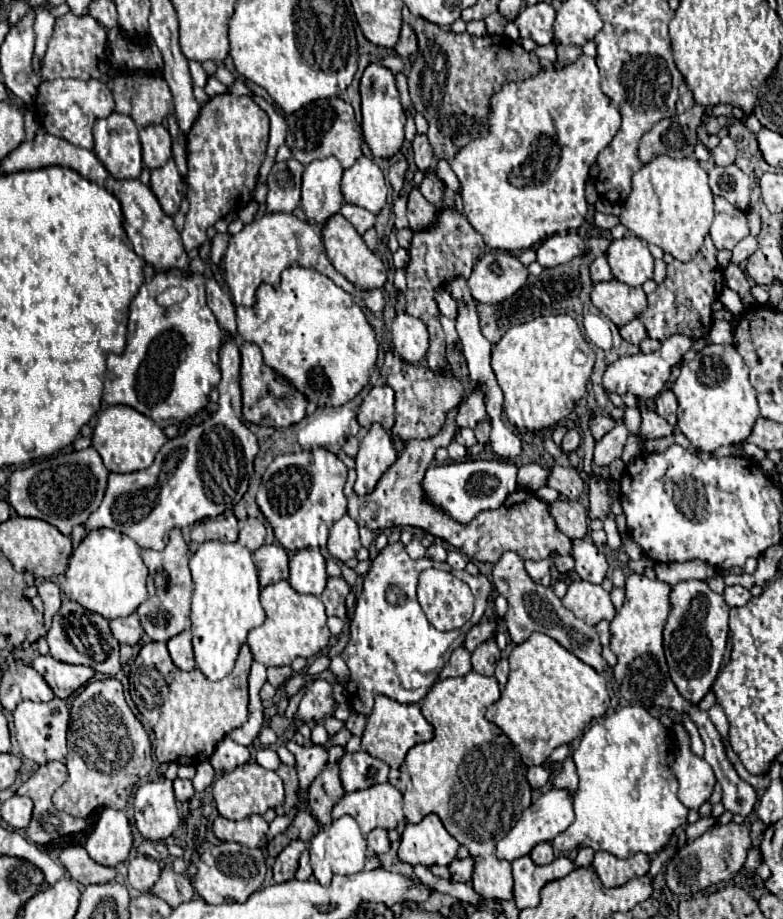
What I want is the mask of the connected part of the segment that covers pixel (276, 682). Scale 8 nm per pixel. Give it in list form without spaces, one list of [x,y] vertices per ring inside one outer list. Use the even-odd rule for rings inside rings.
[[[290,666],[268,668],[268,682],[270,682],[274,688],[280,688],[290,676],[292,676],[292,668],[290,668]]]

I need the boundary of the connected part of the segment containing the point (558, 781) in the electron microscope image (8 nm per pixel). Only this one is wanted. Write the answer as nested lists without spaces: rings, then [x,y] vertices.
[[[566,758],[562,762],[560,772],[554,772],[554,776],[552,776],[552,788],[568,790],[568,794],[572,796],[574,790],[576,790],[576,786],[578,786],[578,774],[576,774],[574,762],[572,762],[572,758]]]

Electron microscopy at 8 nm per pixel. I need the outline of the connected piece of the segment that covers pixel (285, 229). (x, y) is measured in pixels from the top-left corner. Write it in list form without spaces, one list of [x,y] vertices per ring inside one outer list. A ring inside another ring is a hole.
[[[284,212],[264,214],[264,216],[256,218],[252,224],[246,224],[242,228],[242,232],[234,234],[230,240],[230,246],[224,254],[224,270],[226,270],[224,280],[226,280],[226,286],[232,294],[234,304],[250,308],[256,302],[256,290],[260,284],[270,284],[270,286],[278,288],[280,274],[286,268],[294,268],[294,266],[306,266],[306,268],[318,270],[320,274],[326,274],[340,288],[344,288],[348,294],[358,294],[360,300],[376,316],[380,316],[380,312],[384,312],[386,300],[380,294],[380,290],[372,290],[372,292],[356,290],[340,272],[336,272],[336,268],[328,260],[326,250],[322,246],[322,238],[312,230],[312,226],[308,222],[298,220],[294,214],[284,214]]]

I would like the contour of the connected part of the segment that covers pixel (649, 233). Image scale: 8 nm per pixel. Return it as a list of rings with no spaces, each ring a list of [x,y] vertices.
[[[656,156],[654,160],[644,164],[638,172],[632,174],[632,190],[622,206],[620,224],[626,226],[630,232],[634,232],[638,238],[660,246],[666,254],[672,254],[676,260],[688,262],[700,250],[710,230],[710,224],[714,218],[712,208],[714,208],[714,202],[712,202],[712,190],[708,186],[708,174],[700,168],[696,158],[676,160],[670,156]]]

